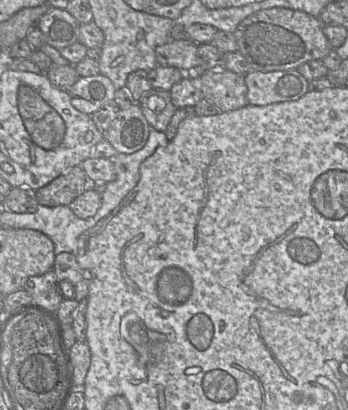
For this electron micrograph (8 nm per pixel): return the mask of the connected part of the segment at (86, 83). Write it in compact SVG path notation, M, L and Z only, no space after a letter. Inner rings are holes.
M99 73L95 76L79 77L68 93L77 110L91 115L105 103L112 101L115 92L116 88L111 80Z

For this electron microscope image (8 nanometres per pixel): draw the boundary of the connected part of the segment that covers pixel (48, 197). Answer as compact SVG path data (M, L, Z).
M75 166L49 184L35 190L40 205L56 207L69 205L84 191L87 175L81 166Z

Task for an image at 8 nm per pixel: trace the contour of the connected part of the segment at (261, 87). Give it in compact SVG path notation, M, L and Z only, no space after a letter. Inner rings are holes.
M297 69L250 71L244 76L249 105L295 101L308 92L308 80Z

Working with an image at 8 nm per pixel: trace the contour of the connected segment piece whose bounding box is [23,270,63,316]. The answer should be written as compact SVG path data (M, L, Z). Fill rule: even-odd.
M53 270L39 276L29 277L23 289L32 297L32 302L41 305L50 313L57 316L56 312L63 299L57 288L57 280Z

